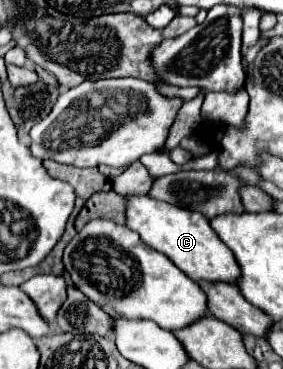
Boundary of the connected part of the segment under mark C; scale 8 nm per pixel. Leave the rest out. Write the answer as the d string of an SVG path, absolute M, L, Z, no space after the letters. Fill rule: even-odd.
M134 195L128 197L126 227L136 231L148 247L164 253L180 271L184 271L196 283L222 281L236 285L242 277L236 257L232 257L232 251L222 243L218 233L212 229L210 219L206 215L200 215L198 211L150 199L148 195Z

